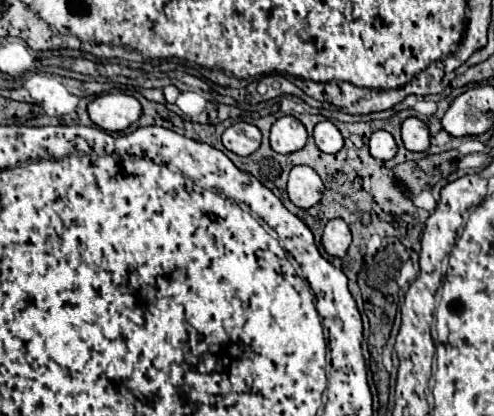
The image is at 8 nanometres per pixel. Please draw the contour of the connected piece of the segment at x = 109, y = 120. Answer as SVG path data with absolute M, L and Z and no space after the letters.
M105 93L87 105L91 121L105 131L123 131L141 115L141 105L135 97L123 93Z

